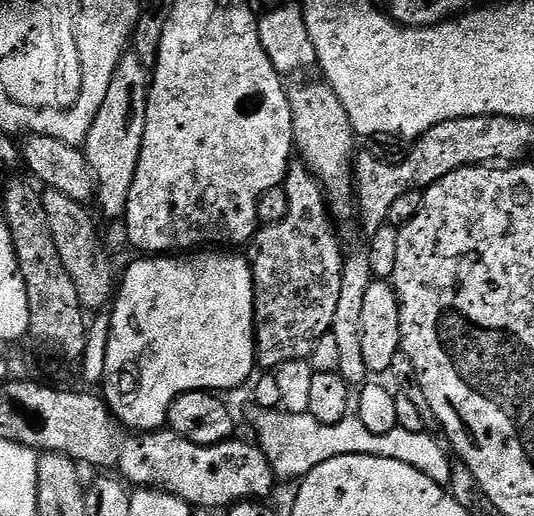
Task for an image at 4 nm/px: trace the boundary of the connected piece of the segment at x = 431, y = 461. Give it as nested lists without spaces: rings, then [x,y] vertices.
[[[259,411],[256,414],[255,429],[259,432],[257,444],[274,469],[276,478],[302,479],[309,471],[313,471],[313,467],[329,459],[350,453],[360,453],[374,457],[392,457],[401,463],[409,463],[409,467],[417,467],[417,471],[429,475],[433,483],[444,487],[450,486],[452,458],[446,448],[443,450],[431,438],[434,436],[430,432],[418,433],[397,428],[389,431],[389,435],[373,435],[373,431],[366,429],[365,423],[361,423],[358,415],[349,415],[341,419],[341,423],[326,425],[317,423],[317,419],[313,419],[313,415],[308,412]]]

